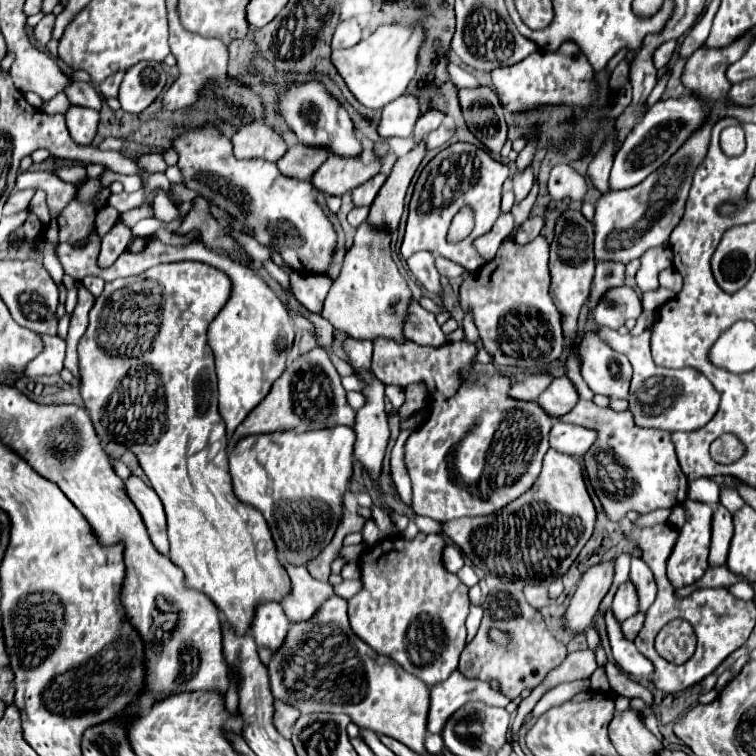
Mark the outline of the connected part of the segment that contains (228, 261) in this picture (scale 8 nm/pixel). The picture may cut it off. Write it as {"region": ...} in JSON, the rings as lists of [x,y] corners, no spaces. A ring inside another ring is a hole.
{"region":[[[108,191],[102,195],[102,201],[98,205],[80,205],[76,203],[76,199],[72,199],[72,203],[60,213],[58,217],[60,241],[68,241],[68,243],[58,243],[56,255],[62,263],[64,273],[76,281],[82,281],[88,275],[102,277],[104,281],[114,281],[116,277],[138,275],[152,265],[168,263],[168,261],[200,261],[200,263],[218,267],[222,273],[226,273],[228,279],[232,281],[232,291],[222,311],[214,317],[214,321],[208,327],[208,345],[212,347],[214,359],[216,359],[220,415],[226,423],[228,433],[234,433],[234,429],[244,421],[248,411],[252,411],[262,401],[262,397],[268,395],[268,389],[272,387],[272,383],[286,369],[286,307],[284,303],[252,267],[224,253],[204,247],[202,241],[192,241],[182,247],[172,247],[172,245],[164,245],[158,237],[150,235],[146,239],[146,247],[140,253],[132,253],[126,249],[110,267],[100,267],[98,265],[100,237],[96,229],[92,233],[90,229],[94,225],[94,213],[100,205],[106,203],[106,197],[108,197]],[[84,237],[86,237],[86,245],[82,247],[72,245]]]}

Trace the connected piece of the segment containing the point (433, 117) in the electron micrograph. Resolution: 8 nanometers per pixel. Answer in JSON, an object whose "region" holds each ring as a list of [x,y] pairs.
{"region":[[[430,109],[430,111],[422,113],[420,119],[416,121],[414,139],[416,139],[416,141],[422,141],[430,131],[434,131],[436,127],[440,127],[440,123],[442,123],[444,117],[446,117],[446,115],[444,115],[442,111],[436,111],[436,109]]]}

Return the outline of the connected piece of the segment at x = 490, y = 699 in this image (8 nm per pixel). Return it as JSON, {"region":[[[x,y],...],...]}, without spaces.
{"region":[[[454,671],[444,683],[438,683],[430,689],[428,731],[440,734],[446,721],[470,701],[480,701],[490,707],[506,707],[510,703],[508,697],[492,689],[488,683],[476,683],[476,679],[462,679],[460,671]]]}

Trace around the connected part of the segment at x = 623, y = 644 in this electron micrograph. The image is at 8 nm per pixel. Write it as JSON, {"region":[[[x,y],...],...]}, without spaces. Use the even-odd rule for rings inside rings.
{"region":[[[606,609],[604,621],[606,621],[606,631],[608,631],[612,657],[614,657],[616,665],[630,675],[648,677],[652,673],[652,663],[648,663],[648,659],[644,659],[644,655],[640,655],[640,651],[636,651],[634,643],[624,637],[620,621],[612,615],[612,609]]]}

